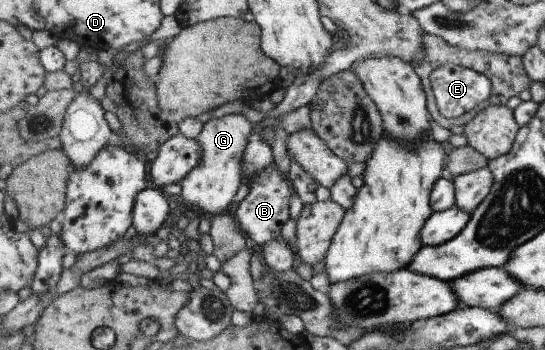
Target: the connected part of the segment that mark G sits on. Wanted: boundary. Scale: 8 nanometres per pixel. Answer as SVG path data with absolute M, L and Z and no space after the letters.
M229 114L221 118L212 118L207 121L200 135L197 137L203 148L203 159L184 179L180 186L181 196L187 205L199 209L203 217L211 215L211 219L216 219L217 215L230 212L235 194L239 192L241 186L242 157L253 124L241 114Z

